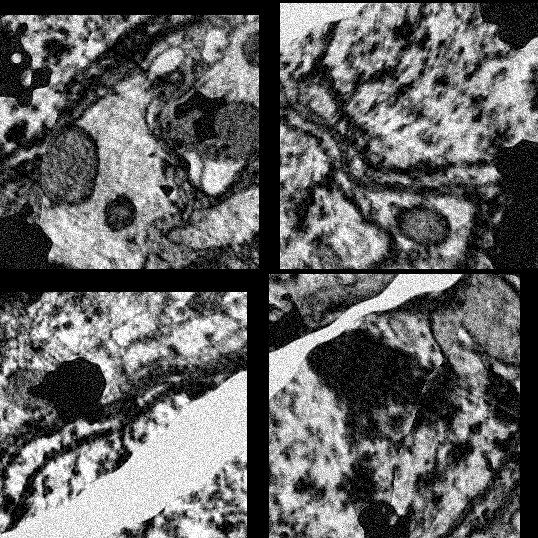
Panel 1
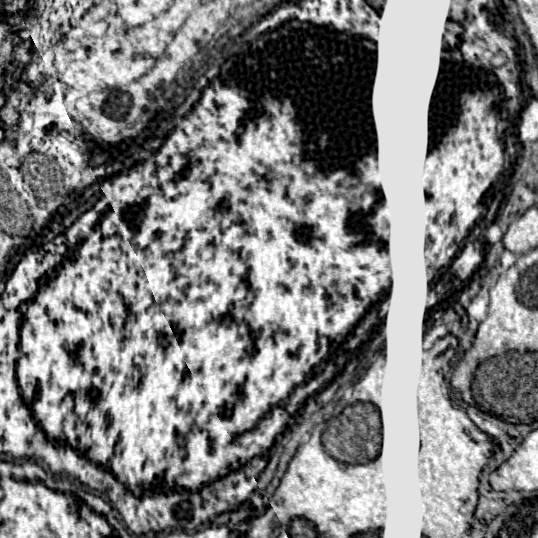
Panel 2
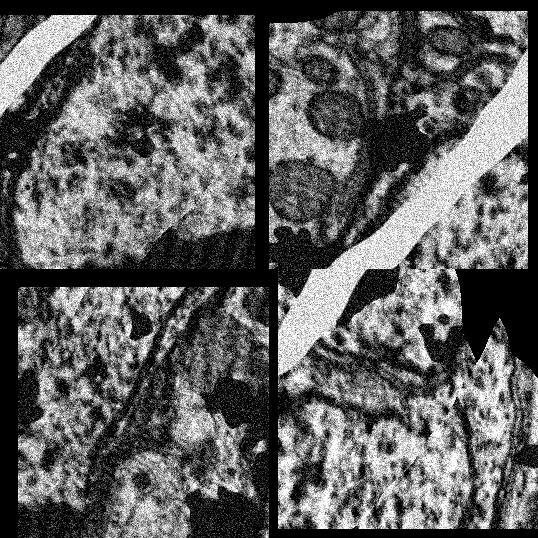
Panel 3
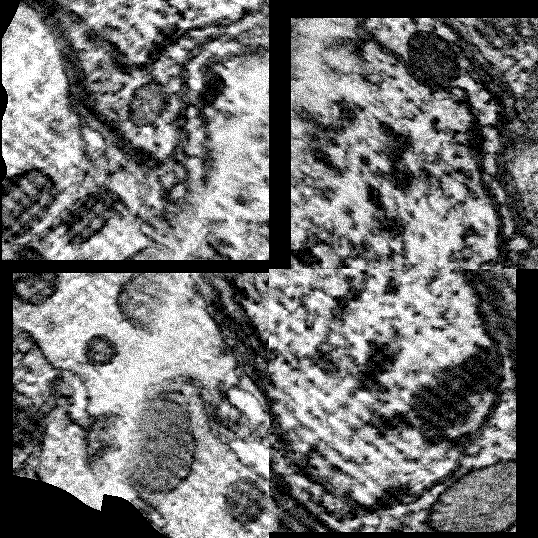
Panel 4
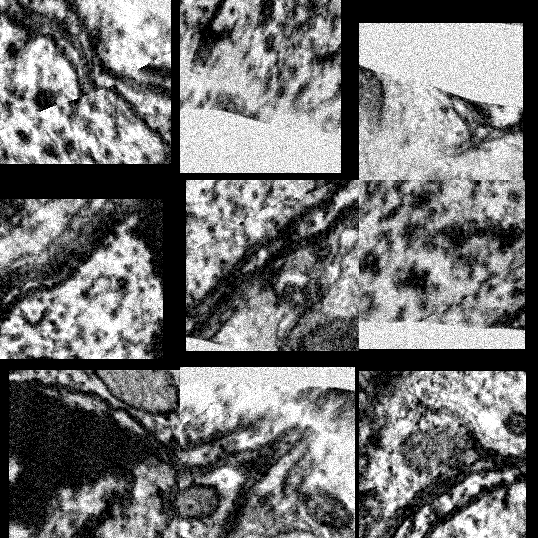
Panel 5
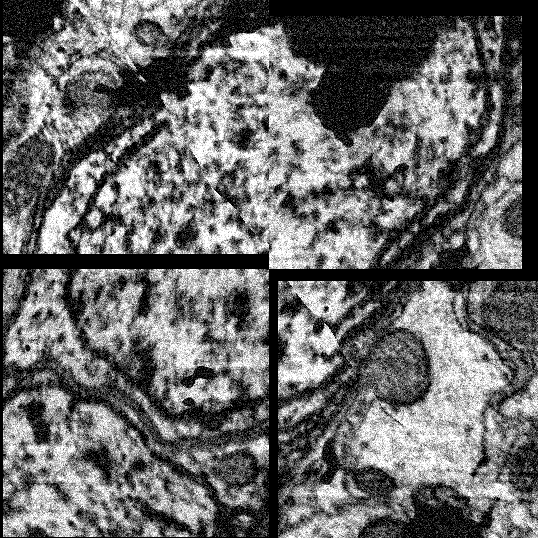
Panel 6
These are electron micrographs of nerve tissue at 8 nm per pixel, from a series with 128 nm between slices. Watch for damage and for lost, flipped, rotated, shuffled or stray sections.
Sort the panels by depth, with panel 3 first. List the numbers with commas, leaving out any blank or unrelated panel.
3, 2, 6, 5, 1, 4

